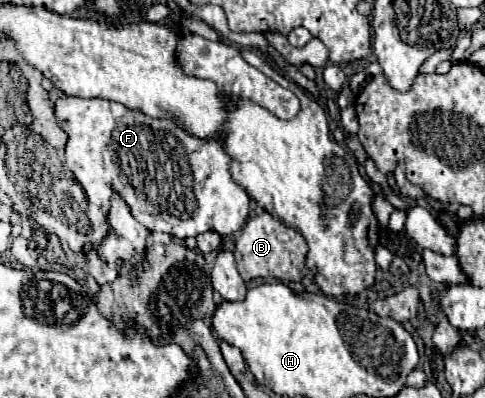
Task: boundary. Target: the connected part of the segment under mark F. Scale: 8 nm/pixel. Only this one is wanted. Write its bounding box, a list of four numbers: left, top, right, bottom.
[55,98,251,240]

